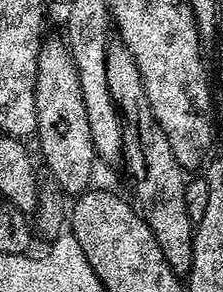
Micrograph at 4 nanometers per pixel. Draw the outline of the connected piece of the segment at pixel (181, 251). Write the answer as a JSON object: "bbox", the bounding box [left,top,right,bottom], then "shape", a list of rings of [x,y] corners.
{"bbox":[105,41,195,276],"shape":[[[108,41],[105,70],[109,80],[109,92],[119,109],[119,117],[123,119],[123,158],[127,162],[132,180],[135,181],[134,201],[137,209],[149,224],[169,268],[173,268],[175,274],[185,276],[193,264],[195,235],[189,212],[185,212],[188,175],[183,166],[177,164],[177,156],[173,156],[173,148],[169,148],[169,136],[165,136],[161,124],[153,116],[153,108],[149,104],[149,96],[145,96],[145,84],[141,80],[137,60],[133,60],[133,52],[129,52],[123,42]]]}

